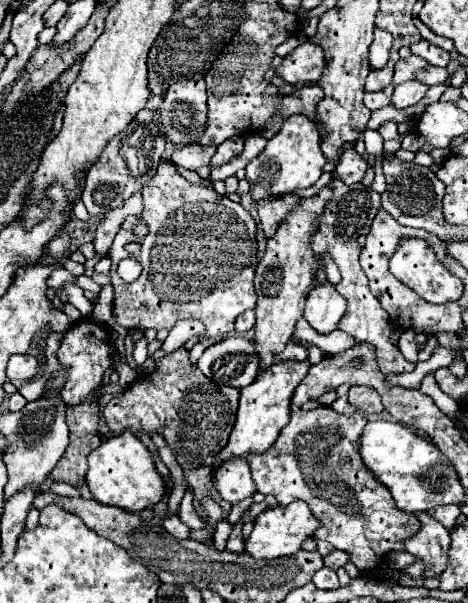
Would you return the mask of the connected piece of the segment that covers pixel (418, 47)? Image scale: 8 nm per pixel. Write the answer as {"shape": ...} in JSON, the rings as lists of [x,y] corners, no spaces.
{"shape":[[[423,39],[419,43],[415,43],[415,45],[411,45],[411,51],[413,51],[413,55],[423,57],[425,61],[429,61],[431,65],[437,65],[437,67],[447,67],[447,63],[451,59],[447,51],[435,47],[435,45],[431,45],[431,43],[423,41]]]}

